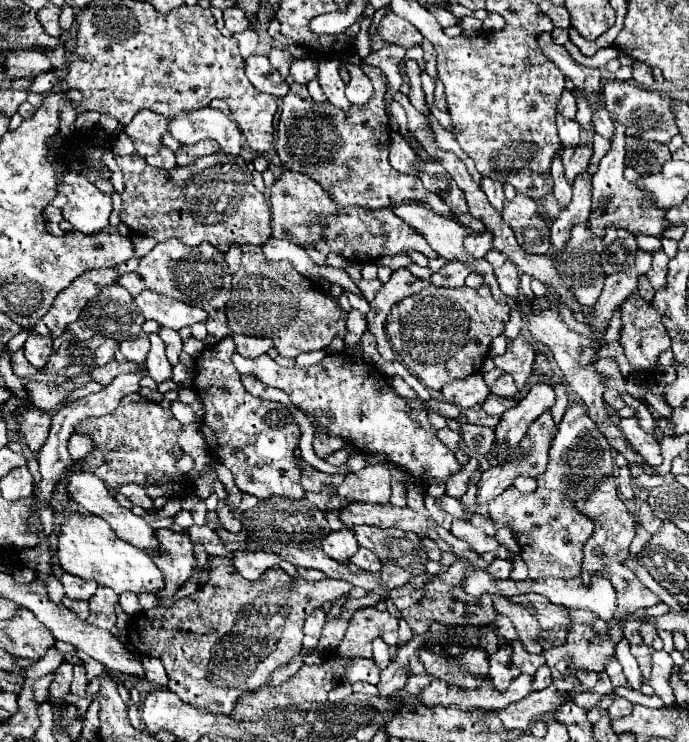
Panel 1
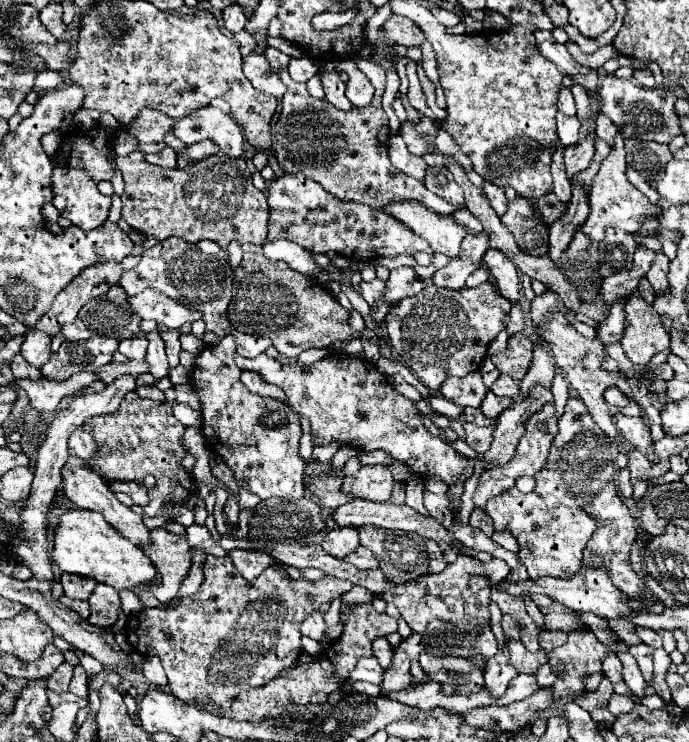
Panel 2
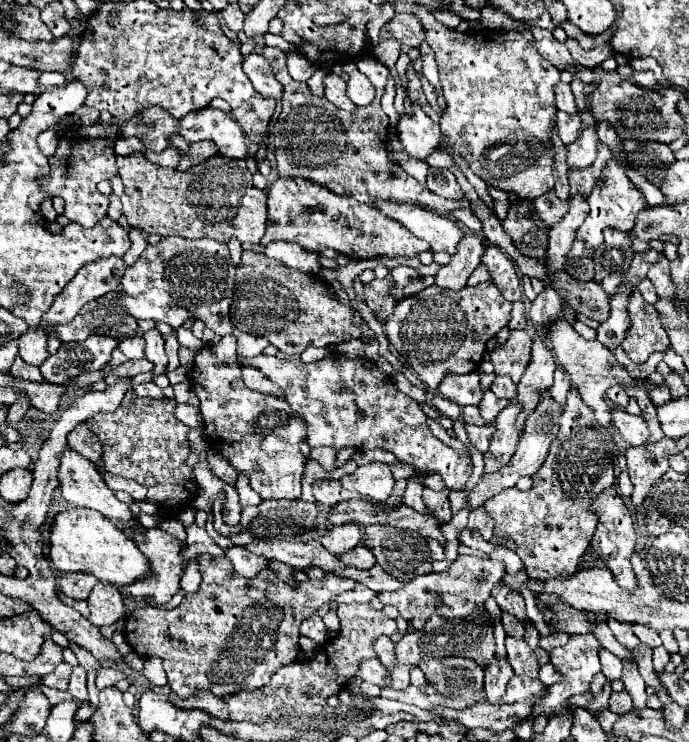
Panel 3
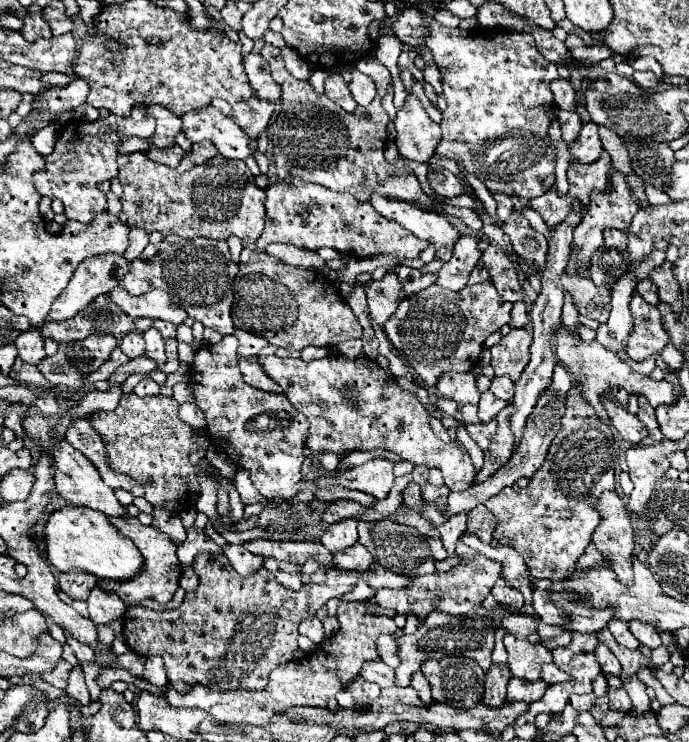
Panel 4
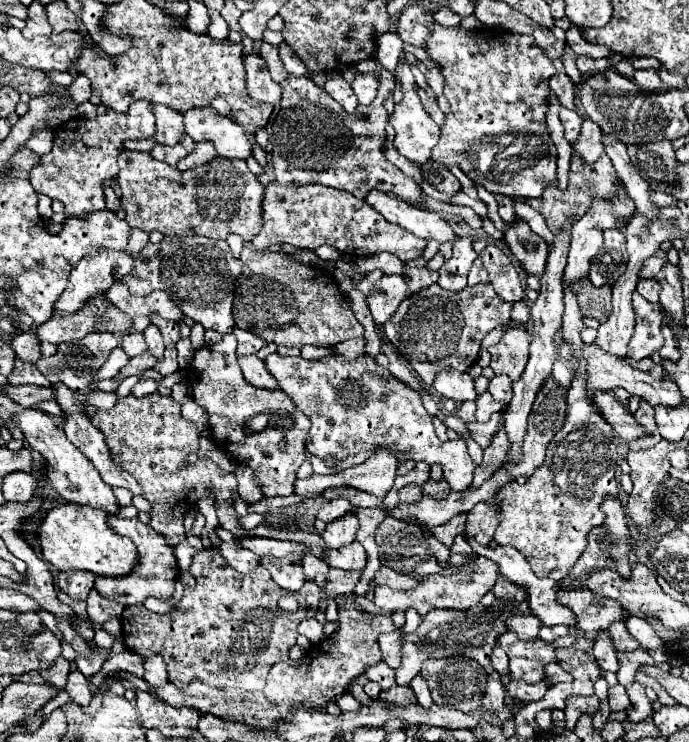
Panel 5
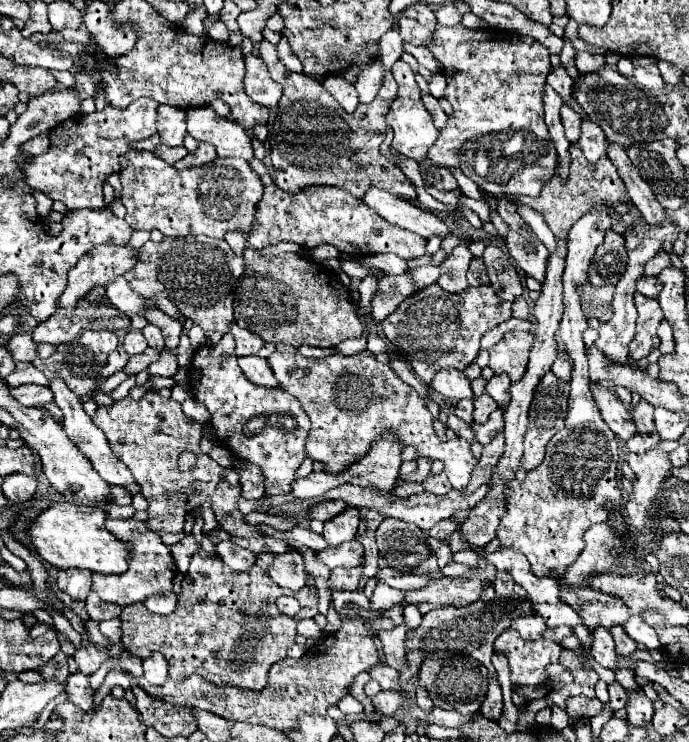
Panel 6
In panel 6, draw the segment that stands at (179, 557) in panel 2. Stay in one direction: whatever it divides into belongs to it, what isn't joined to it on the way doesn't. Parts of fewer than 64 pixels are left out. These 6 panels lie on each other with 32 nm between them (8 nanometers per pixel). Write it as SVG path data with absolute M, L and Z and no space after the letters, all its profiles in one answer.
M108 518L108 528L112 534L118 538L128 538L132 546L132 560L130 568L124 574L94 574L94 584L92 590L106 602L114 602L120 606L144 602L148 596L158 596L158 594L170 594L172 592L172 580L178 572L174 558L170 554L170 548L162 542L162 538L152 532L144 522L138 522L134 518L130 520L118 520L118 528L112 528L112 518Z

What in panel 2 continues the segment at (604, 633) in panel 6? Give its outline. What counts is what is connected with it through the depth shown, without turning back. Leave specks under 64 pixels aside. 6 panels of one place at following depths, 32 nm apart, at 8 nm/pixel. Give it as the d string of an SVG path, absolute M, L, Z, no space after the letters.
M608 654L604 658L604 670L602 670L612 684L618 684L622 682L622 668L620 668L620 660L614 656L614 654Z

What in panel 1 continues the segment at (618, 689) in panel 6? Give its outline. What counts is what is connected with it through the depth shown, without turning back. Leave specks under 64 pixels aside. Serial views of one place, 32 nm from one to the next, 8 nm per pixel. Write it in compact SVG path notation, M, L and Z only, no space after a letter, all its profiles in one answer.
M616 696L616 698L614 698L614 704L608 708L608 714L610 714L612 720L618 720L618 718L628 716L628 714L632 712L632 706L634 706L634 704L630 704L626 698Z

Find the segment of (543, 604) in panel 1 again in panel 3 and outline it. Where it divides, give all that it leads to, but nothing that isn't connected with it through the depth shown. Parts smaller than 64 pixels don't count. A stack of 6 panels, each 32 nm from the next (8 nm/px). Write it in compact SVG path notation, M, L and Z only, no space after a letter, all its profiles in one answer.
M542 594L542 598L538 598L546 608L552 608L556 612L556 630L560 632L568 632L568 634L586 634L586 632L592 632L596 628L596 624L590 624L586 620L586 614L584 610L574 610L572 606L568 604L562 604L556 596L550 596L550 594Z

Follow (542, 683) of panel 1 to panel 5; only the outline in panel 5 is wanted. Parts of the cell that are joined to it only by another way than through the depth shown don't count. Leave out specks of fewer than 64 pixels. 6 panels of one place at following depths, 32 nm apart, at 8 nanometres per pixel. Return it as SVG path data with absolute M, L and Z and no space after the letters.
M548 664L548 666L544 666L546 670L546 682L548 684L558 684L558 682L572 682L572 676L568 674L568 672L564 672L558 664Z

